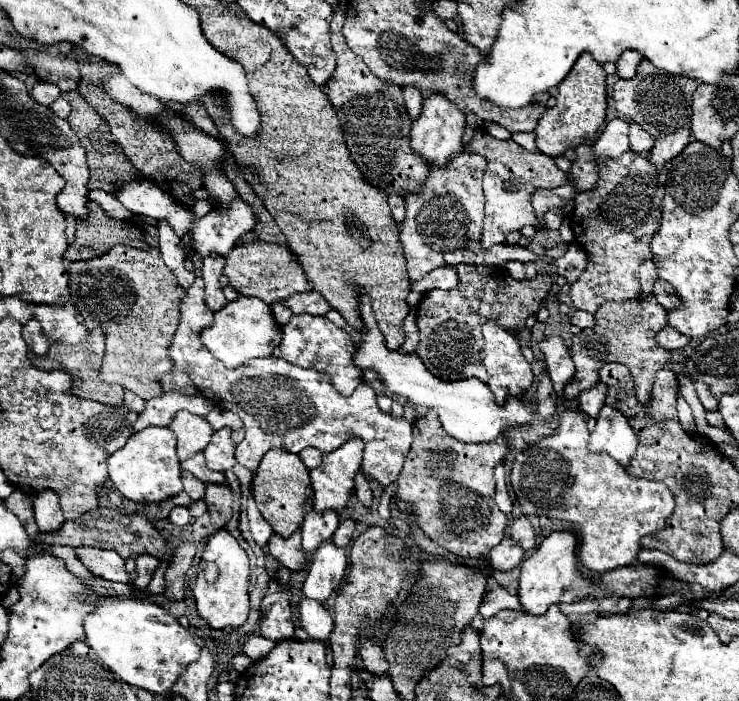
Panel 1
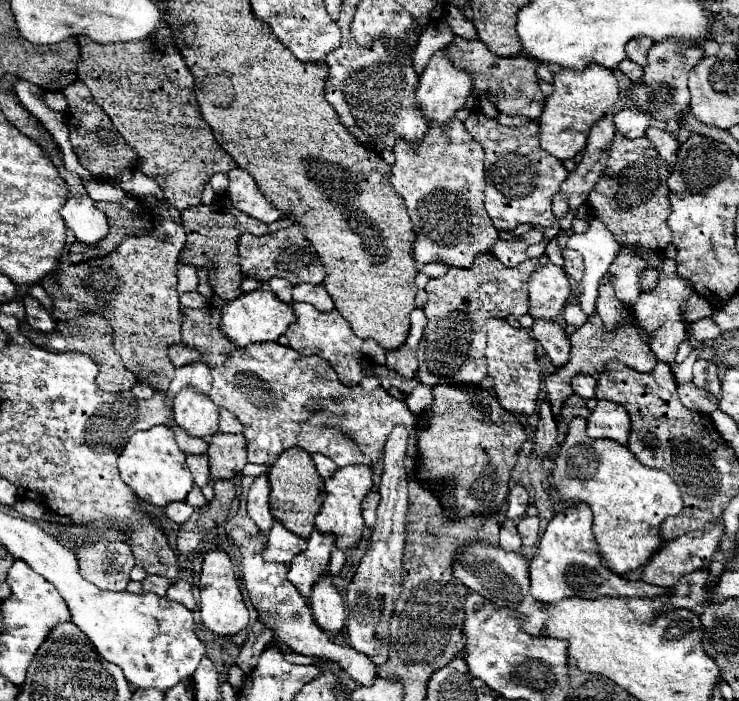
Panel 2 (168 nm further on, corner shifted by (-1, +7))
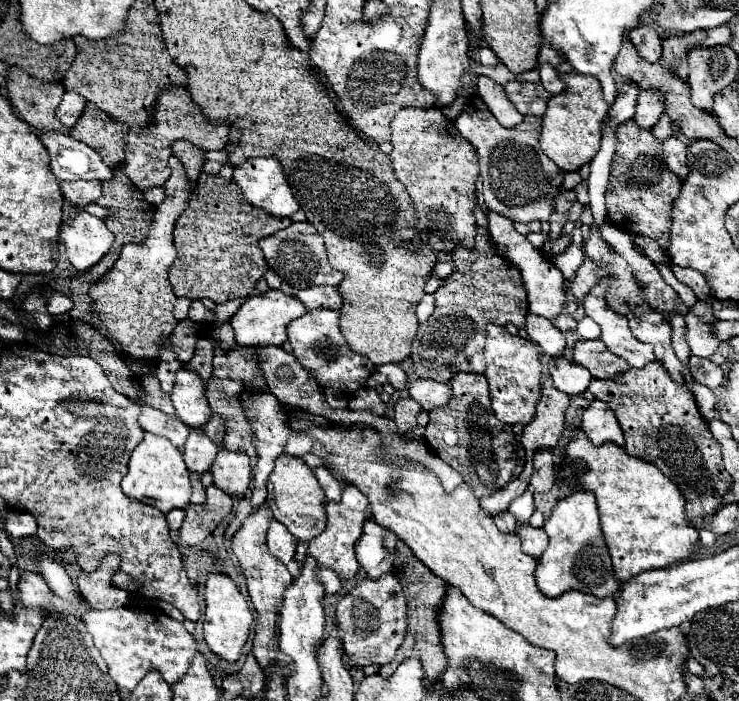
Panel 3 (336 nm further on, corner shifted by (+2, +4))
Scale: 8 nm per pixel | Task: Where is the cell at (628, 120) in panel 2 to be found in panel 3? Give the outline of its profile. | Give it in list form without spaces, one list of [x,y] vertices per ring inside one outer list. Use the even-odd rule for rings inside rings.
[[[641,91],[637,99],[637,113],[633,117],[639,129],[651,129],[663,113],[663,97],[659,91]]]

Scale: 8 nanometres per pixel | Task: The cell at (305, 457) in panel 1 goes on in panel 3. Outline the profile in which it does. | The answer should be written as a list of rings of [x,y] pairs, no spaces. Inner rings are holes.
[[[323,465],[317,467],[317,469],[315,469],[315,477],[317,477],[319,485],[323,487],[323,491],[325,491],[325,495],[327,495],[327,501],[337,501],[337,499],[341,499],[343,487],[341,487],[339,479],[333,477],[333,473],[331,473],[327,467],[323,467]]]

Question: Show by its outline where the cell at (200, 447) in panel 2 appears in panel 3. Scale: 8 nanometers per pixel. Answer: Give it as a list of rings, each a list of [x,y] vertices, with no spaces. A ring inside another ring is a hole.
[[[139,401],[139,405],[141,405],[141,415],[139,415],[141,427],[153,435],[169,439],[173,445],[177,445],[177,449],[183,449],[191,429],[185,423],[181,423],[177,417],[165,415],[153,407],[147,407],[141,401]]]

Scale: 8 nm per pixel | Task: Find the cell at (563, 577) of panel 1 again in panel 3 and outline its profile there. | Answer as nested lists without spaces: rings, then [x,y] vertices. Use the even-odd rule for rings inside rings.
[[[577,491],[561,499],[551,517],[545,523],[545,533],[549,535],[549,545],[543,555],[537,559],[537,587],[549,599],[563,595],[567,591],[585,591],[599,599],[611,597],[619,591],[619,581],[611,575],[611,559],[605,547],[605,539],[599,527],[599,515],[593,495]]]

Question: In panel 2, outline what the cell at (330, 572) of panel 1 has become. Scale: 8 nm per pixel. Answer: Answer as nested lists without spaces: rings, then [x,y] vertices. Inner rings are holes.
[[[322,576],[316,582],[310,596],[310,608],[318,628],[336,636],[336,634],[342,634],[344,630],[346,614],[344,614],[342,596],[336,592],[336,588],[330,582],[332,582],[330,576]]]

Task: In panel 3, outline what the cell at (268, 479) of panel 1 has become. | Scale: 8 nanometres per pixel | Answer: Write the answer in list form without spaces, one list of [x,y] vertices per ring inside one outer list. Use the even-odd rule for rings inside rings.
[[[279,455],[275,459],[275,469],[269,475],[267,481],[267,505],[273,511],[273,517],[287,527],[289,533],[293,533],[301,547],[309,543],[309,539],[317,537],[325,529],[325,493],[321,491],[321,485],[317,483],[313,471],[305,465],[303,459],[291,457],[291,455]]]

